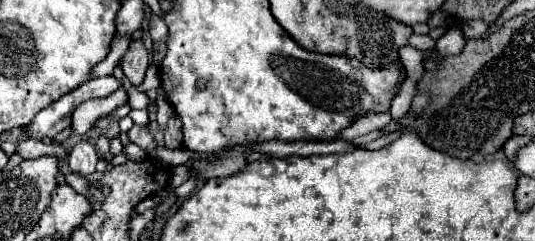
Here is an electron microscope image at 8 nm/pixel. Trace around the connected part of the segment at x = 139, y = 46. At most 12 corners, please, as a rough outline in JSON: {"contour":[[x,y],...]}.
{"contour":[[132,41],[122,57],[122,71],[132,85],[144,81],[148,51]]}

